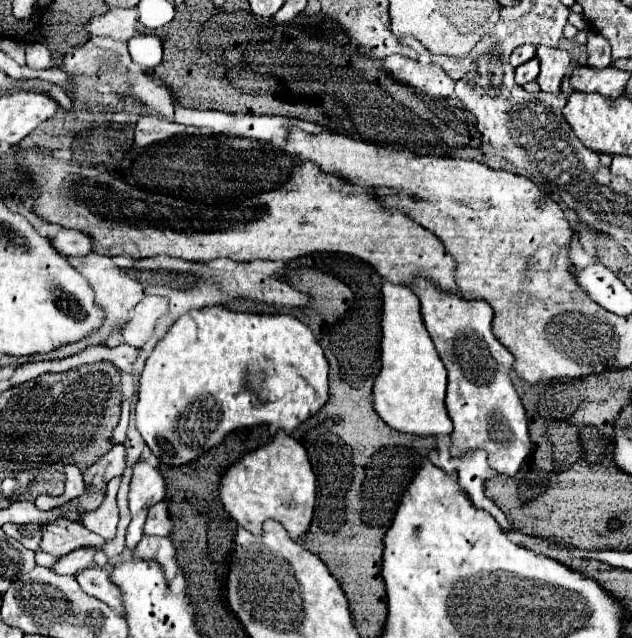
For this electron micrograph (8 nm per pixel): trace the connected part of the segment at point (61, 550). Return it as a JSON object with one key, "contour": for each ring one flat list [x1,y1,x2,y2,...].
{"contour":[[62,517,54,523,42,525,40,533,42,533,40,549,54,557,64,557,78,547,98,547,100,549,104,545,102,537,88,531,84,525,72,523,70,519,62,519]]}

